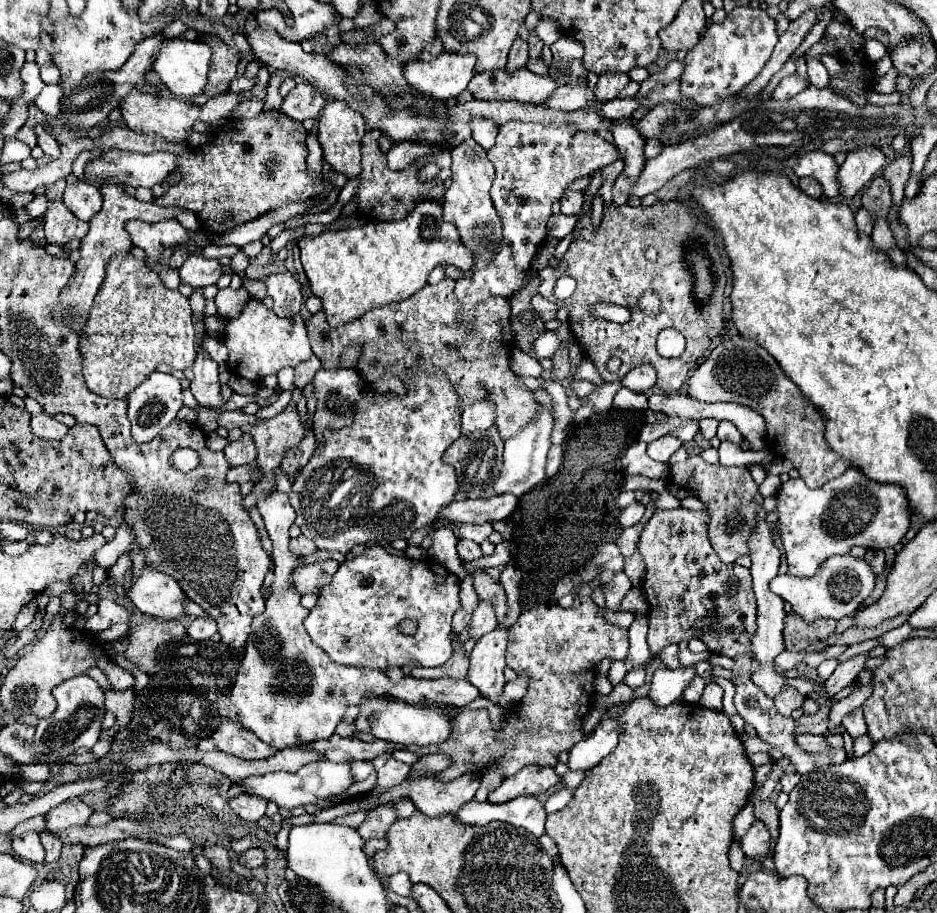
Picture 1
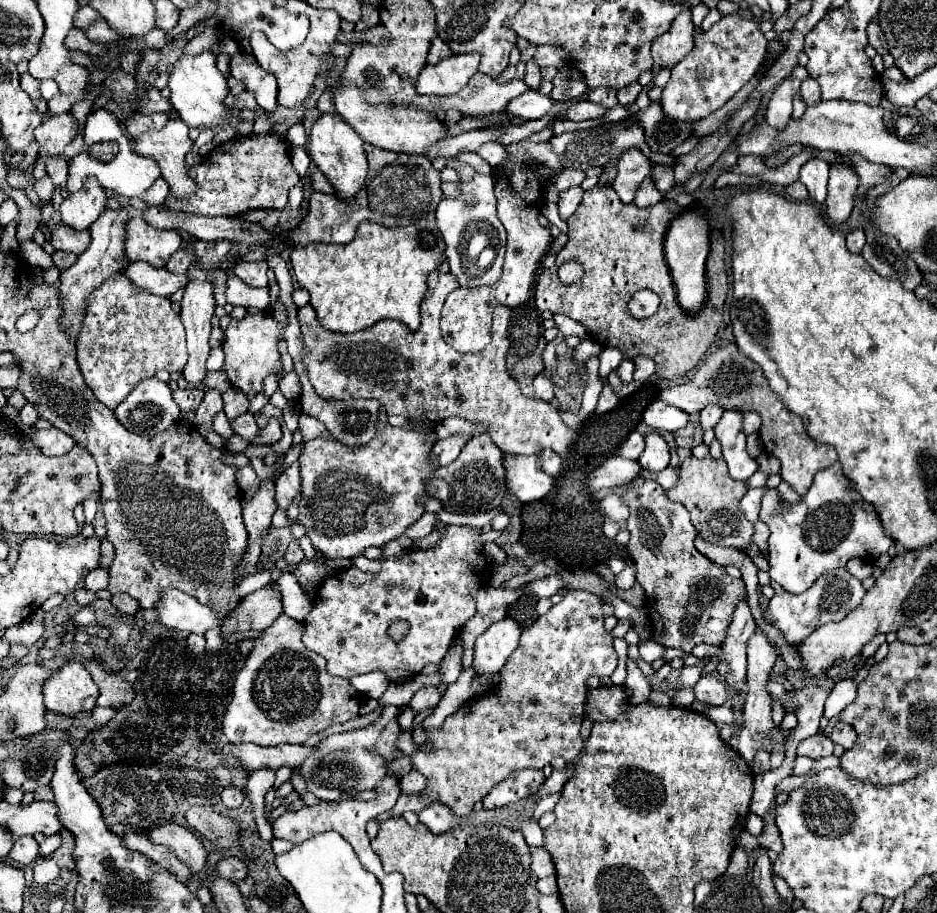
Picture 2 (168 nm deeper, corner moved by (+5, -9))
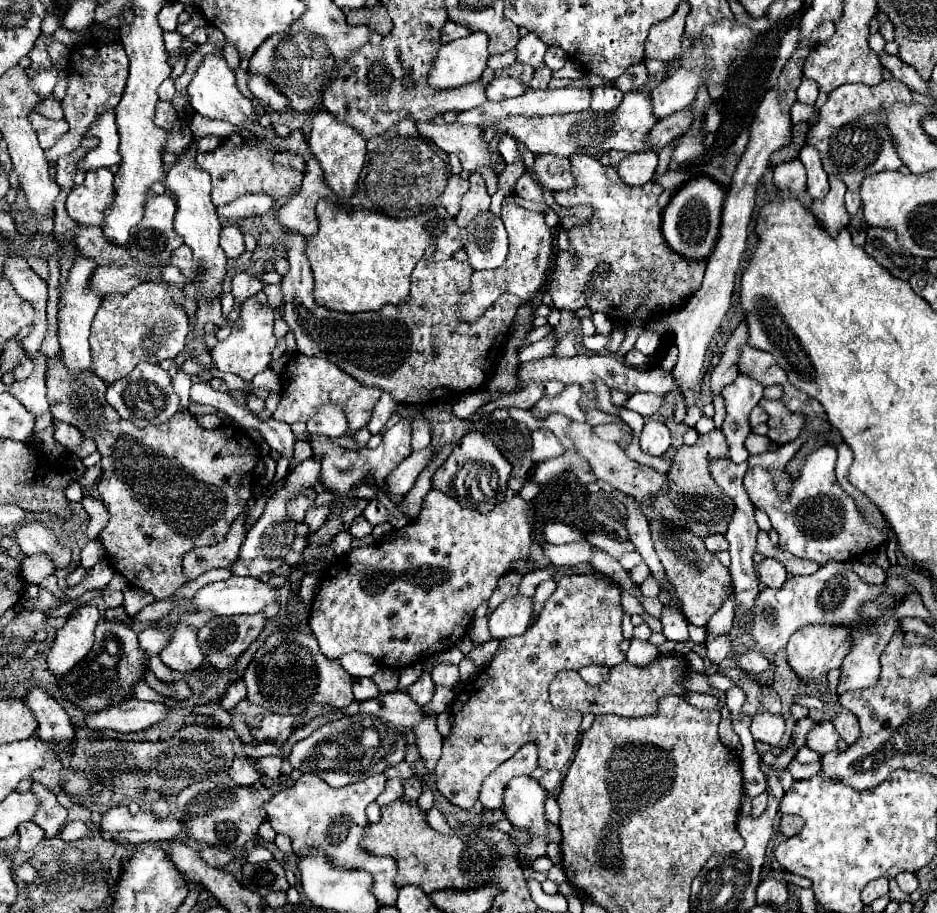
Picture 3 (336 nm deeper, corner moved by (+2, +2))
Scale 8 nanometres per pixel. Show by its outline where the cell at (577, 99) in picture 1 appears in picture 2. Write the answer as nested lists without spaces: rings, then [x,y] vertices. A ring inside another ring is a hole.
[[[527,91],[523,93],[521,97],[513,99],[509,105],[507,105],[507,111],[515,117],[523,117],[525,121],[531,121],[531,119],[541,119],[545,117],[547,113],[551,113],[555,107],[555,101],[547,95],[541,95],[539,91]]]

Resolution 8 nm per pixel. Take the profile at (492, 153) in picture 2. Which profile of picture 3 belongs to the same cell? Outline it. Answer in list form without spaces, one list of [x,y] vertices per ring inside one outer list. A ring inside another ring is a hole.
[[[502,136],[498,142],[498,152],[502,154],[502,158],[506,160],[506,164],[514,164],[518,162],[518,146],[516,140],[512,140],[512,136]]]

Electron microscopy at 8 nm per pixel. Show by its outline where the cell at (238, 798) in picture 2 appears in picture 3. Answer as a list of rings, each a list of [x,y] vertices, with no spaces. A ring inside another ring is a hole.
[[[234,758],[230,768],[228,768],[228,774],[232,776],[232,780],[238,784],[238,786],[252,786],[254,782],[260,780],[260,774],[258,770],[254,768],[254,762],[250,758]]]

